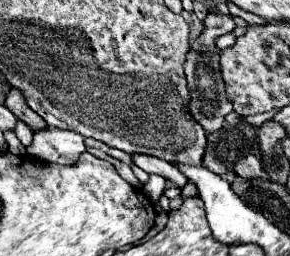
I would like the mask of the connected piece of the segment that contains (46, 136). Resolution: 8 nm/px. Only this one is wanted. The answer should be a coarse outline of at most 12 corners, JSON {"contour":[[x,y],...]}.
{"contour":[[50,126],[34,132],[30,156],[74,164],[86,146],[80,134]]}

